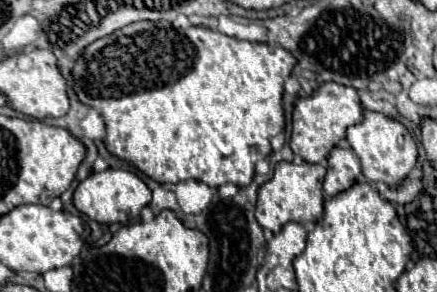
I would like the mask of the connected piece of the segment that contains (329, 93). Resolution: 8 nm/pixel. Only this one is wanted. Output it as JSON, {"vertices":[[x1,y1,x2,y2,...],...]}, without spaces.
{"vertices":[[335,82,321,84,311,96,299,96,293,102,293,130,291,130,291,150,305,162,323,162,331,148,345,138,345,130,363,120,363,108,355,88,341,86]]}

